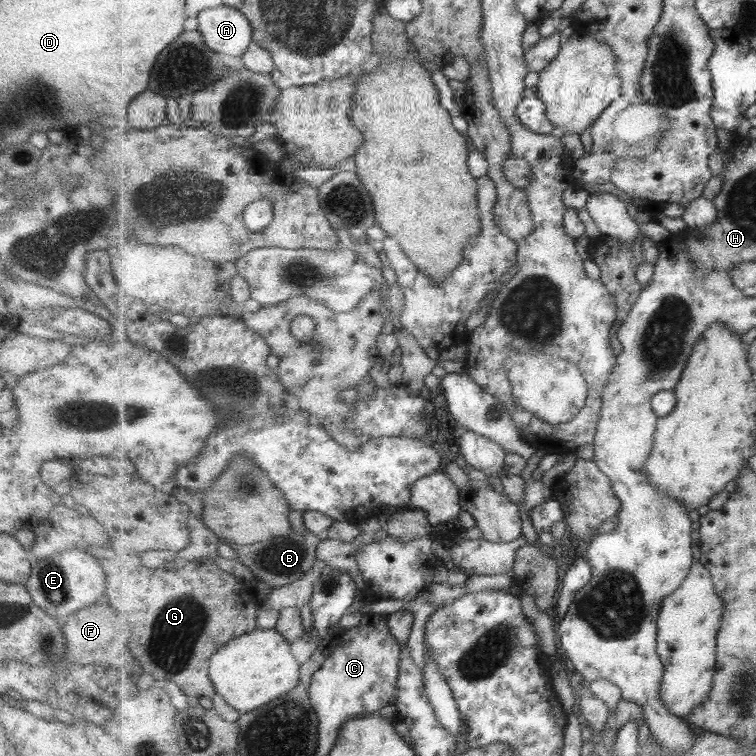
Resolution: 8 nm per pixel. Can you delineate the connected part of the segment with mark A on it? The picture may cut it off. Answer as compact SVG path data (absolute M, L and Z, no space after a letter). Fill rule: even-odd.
M229 5L207 8L197 16L199 32L215 53L243 56L253 41L253 27L244 12Z

